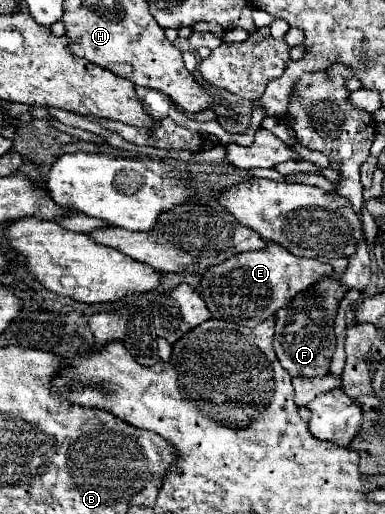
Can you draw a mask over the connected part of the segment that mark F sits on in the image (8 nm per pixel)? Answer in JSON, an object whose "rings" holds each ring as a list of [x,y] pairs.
{"rings":[[[321,279],[317,285],[299,293],[289,307],[275,315],[275,335],[273,347],[279,363],[289,371],[291,377],[323,377],[329,371],[329,363],[335,351],[335,331],[333,321],[337,315],[339,301],[345,297],[347,289],[339,281]]]}

